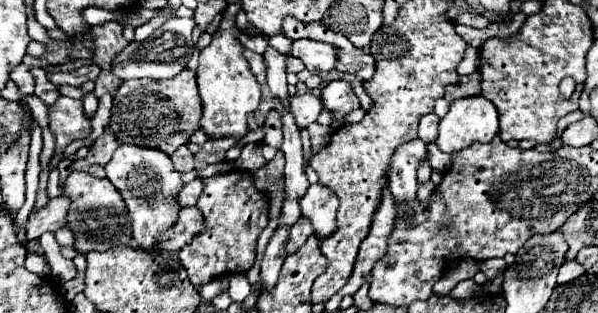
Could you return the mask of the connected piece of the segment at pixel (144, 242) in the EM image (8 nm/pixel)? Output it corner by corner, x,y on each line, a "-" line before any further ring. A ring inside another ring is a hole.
121,144
113,152
113,158
105,166
105,170
111,184
125,198
133,222
135,242
143,250
155,250
155,236
163,234
175,224
179,204
171,194
177,194
183,188
181,174
173,168
173,162
165,152
157,152
155,148
137,148
131,144

